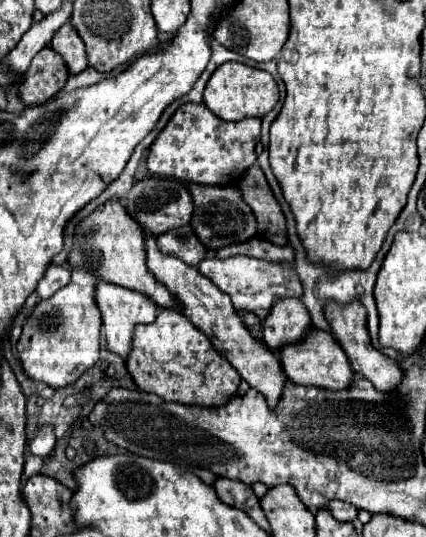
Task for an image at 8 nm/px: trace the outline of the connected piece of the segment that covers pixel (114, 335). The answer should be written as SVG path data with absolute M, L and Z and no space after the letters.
M98 281L94 297L96 297L96 305L98 305L100 313L102 313L102 323L104 323L108 349L118 353L120 357L126 357L128 351L130 351L134 325L152 323L156 319L156 313L158 313L156 303L150 297L146 297L144 293L138 293L138 291L120 287L120 285L112 285L112 283L106 283L106 281Z

